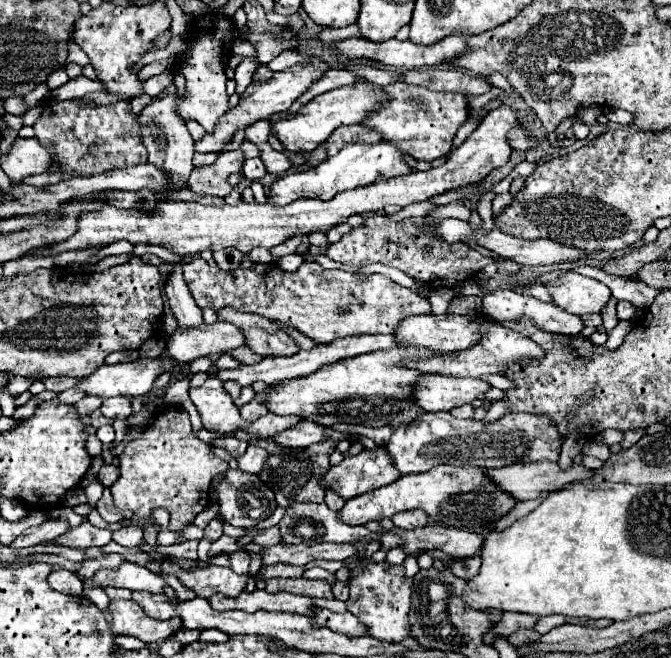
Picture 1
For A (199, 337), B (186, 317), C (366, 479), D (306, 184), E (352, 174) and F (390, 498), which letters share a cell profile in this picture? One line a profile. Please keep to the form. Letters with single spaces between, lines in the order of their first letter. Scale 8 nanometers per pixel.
A
B
C
D E
F

